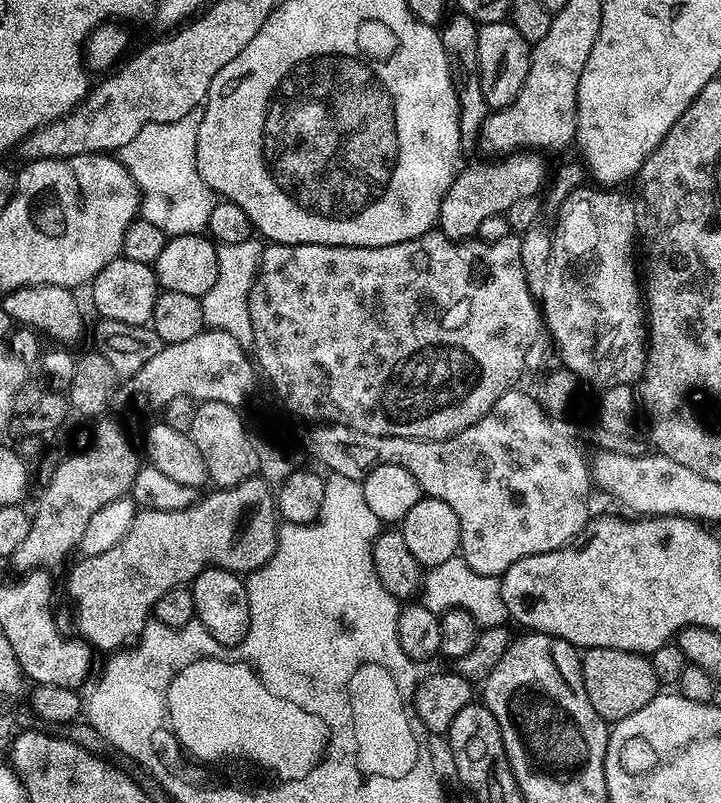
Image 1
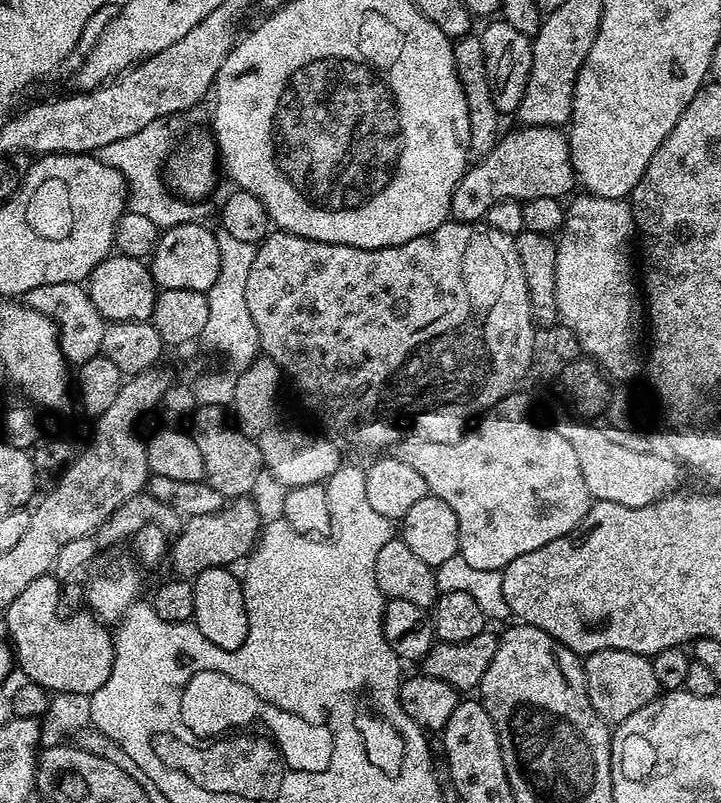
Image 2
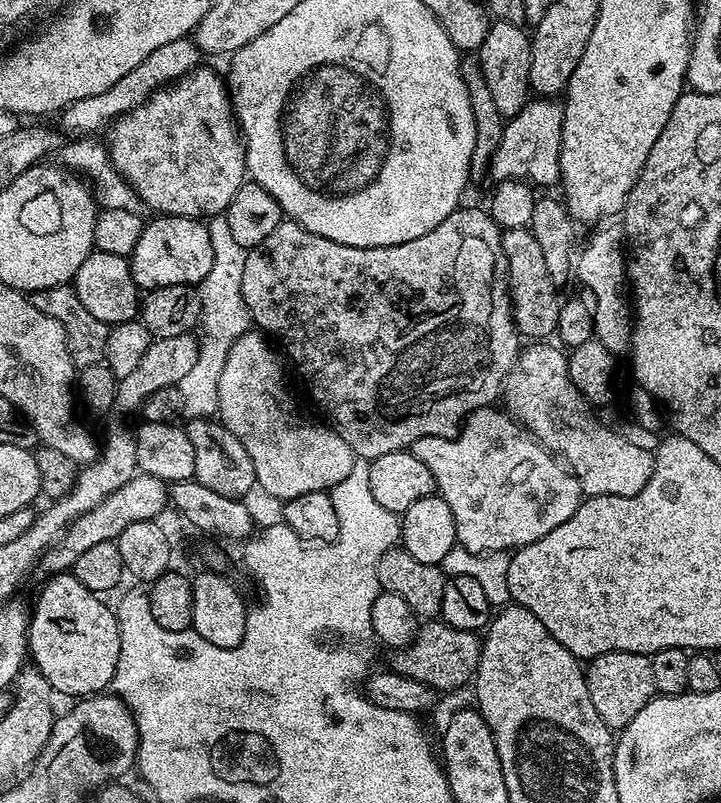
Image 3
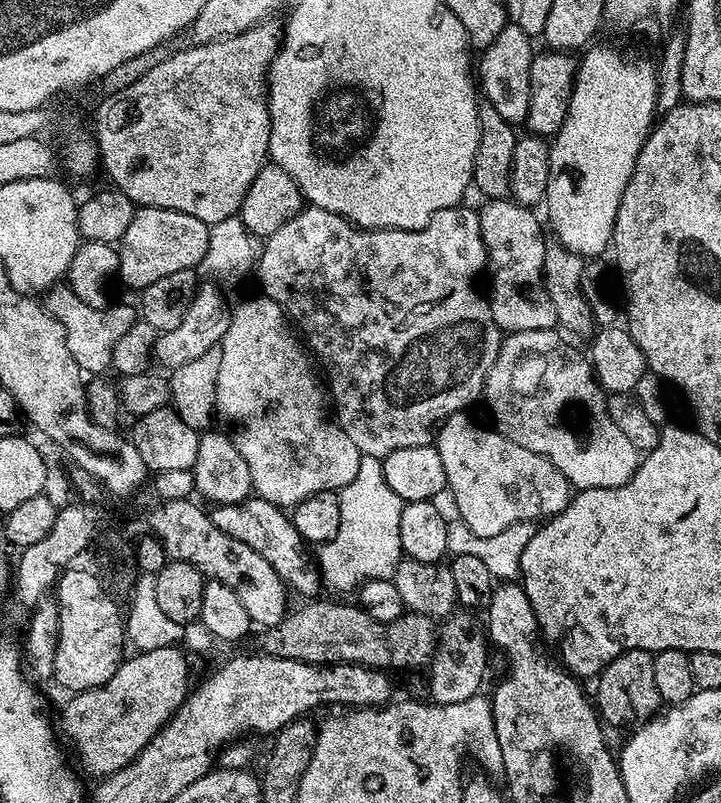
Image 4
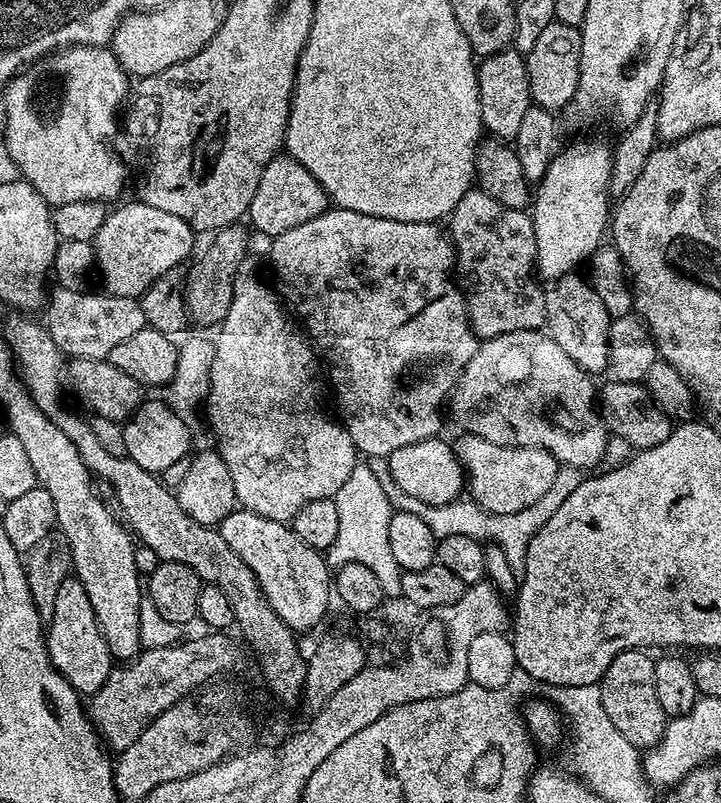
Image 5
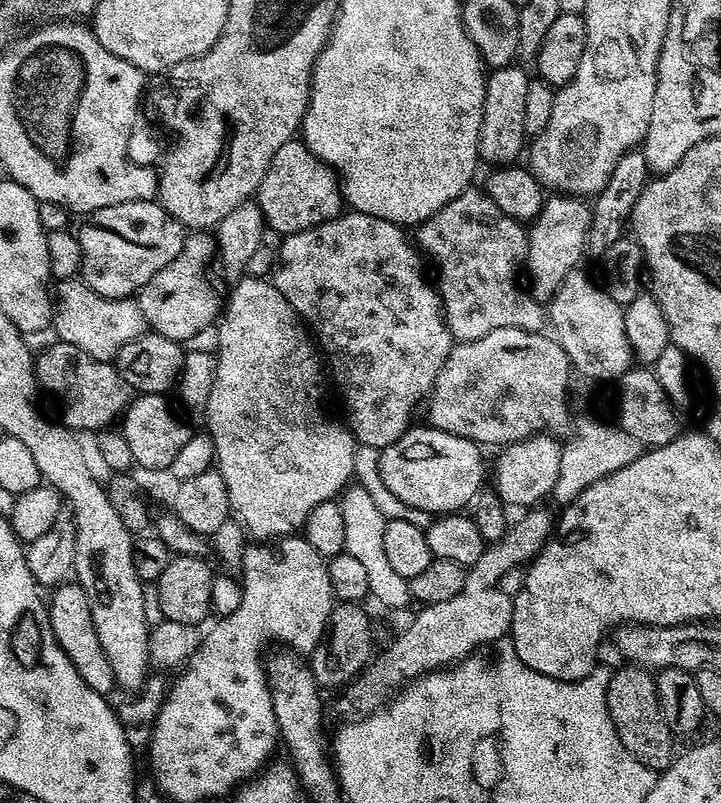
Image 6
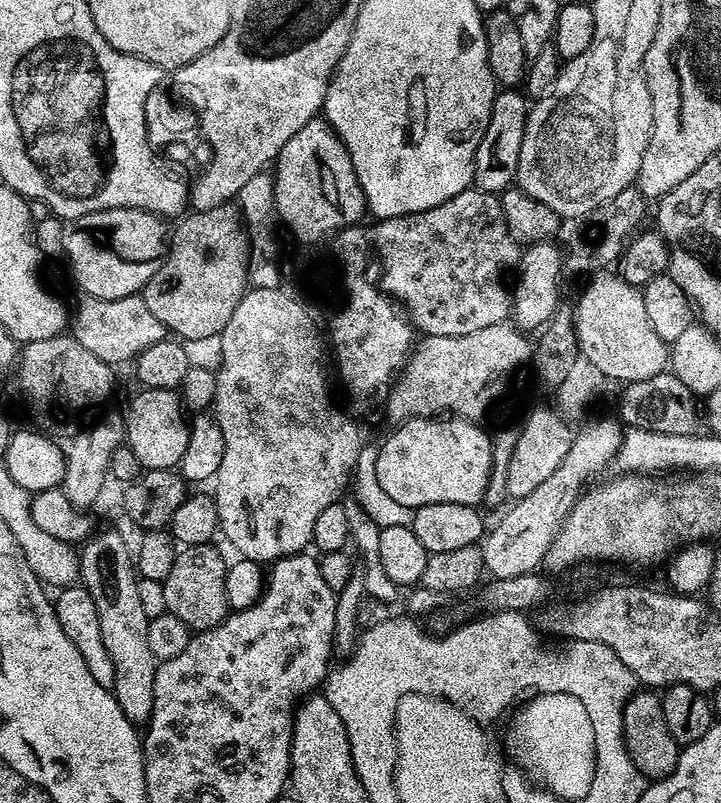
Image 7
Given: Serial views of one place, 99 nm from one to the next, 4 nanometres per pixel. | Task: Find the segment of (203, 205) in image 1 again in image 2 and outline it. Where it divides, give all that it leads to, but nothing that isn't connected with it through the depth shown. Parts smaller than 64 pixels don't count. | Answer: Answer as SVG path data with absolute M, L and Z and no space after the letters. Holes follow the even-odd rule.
M157 122L138 130L138 134L130 134L130 138L122 138L118 142L110 142L110 146L102 146L98 151L98 159L106 166L113 168L124 176L127 195L130 197L131 211L145 215L160 230L173 228L179 224L193 223L194 210L189 201L177 198L166 187L162 175L162 165L173 145L172 132L167 123Z

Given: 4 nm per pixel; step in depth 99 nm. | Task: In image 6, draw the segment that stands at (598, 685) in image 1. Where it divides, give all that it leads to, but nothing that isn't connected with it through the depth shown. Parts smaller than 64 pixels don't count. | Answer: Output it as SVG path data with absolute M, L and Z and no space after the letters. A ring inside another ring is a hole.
M631 662L623 666L625 668L613 671L608 679L608 713L614 722L622 746L626 746L626 750L630 750L630 754L634 754L638 762L659 774L672 764L674 737L658 702L656 678L649 669Z

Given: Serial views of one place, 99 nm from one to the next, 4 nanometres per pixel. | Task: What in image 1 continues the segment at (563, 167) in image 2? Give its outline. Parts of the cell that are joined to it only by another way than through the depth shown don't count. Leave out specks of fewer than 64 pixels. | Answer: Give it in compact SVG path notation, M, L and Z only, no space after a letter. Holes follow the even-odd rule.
M514 154L500 164L484 164L465 172L463 169L442 198L439 231L455 242L471 240L486 218L503 217L518 198L537 195L544 184L544 164L534 156L537 155Z

